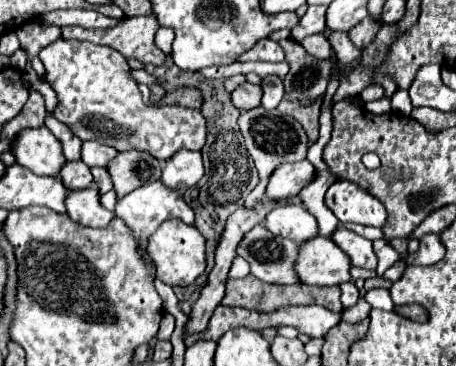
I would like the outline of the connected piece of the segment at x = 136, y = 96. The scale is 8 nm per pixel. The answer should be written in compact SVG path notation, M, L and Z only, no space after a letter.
M58 38L40 50L46 82L54 88L58 104L56 120L64 122L78 138L108 144L120 152L142 150L158 160L172 158L180 148L202 150L206 142L206 120L200 108L146 104L138 82L130 76L128 60L108 46Z

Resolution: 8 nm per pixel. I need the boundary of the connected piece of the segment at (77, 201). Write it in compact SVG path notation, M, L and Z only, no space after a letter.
M92 184L88 190L74 190L68 194L68 216L74 222L90 228L104 228L116 218L112 210L106 210L100 204L96 184Z

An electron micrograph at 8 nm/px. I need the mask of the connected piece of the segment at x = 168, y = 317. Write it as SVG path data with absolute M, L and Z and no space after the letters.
M164 313L160 323L159 331L156 334L156 339L170 340L174 329L175 329L175 318L171 314Z

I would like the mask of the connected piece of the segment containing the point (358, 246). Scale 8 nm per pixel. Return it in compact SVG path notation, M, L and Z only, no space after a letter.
M342 224L332 234L332 240L352 258L352 266L376 270L378 258L374 254L374 248L372 248L372 242L370 240L366 240L366 238L358 236L356 232L344 228Z

